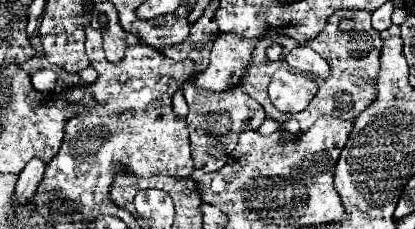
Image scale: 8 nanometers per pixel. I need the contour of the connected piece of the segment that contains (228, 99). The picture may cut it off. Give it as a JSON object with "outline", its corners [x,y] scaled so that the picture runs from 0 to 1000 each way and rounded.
{"outline":[[[451,354],[451,362],[441,362],[441,406],[455,450],[451,563],[455,563],[460,677],[465,677],[470,738],[484,738],[499,755],[528,747],[547,712],[557,659],[571,642],[576,581],[619,563],[639,528],[634,467],[610,424],[586,406],[586,389],[576,376],[518,406],[480,389],[460,354]]]}

